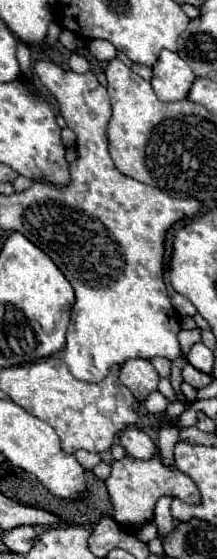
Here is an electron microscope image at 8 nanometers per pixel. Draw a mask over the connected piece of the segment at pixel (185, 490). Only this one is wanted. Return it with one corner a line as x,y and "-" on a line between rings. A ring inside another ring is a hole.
126,456
118,462
112,464
112,474
106,480
106,488
108,492
116,492
116,510
114,510
114,518
116,522
124,528
124,530
138,530
144,522
148,522
154,516
154,506
158,502
160,496
170,494
174,498
180,498
188,504
198,504
200,502
200,492
196,488
196,484
182,474
176,466
166,468
160,458
152,458
152,460
136,460
132,456

